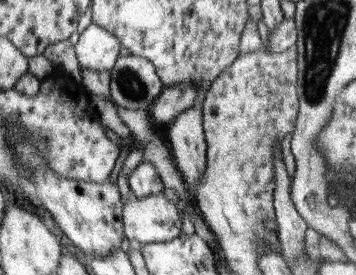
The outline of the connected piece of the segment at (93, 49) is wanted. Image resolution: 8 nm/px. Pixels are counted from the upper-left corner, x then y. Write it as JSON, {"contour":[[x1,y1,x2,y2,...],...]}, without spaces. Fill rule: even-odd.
{"contour":[[93,23,74,38,74,54,79,66,91,71,111,71,119,57,120,47,117,36]]}

